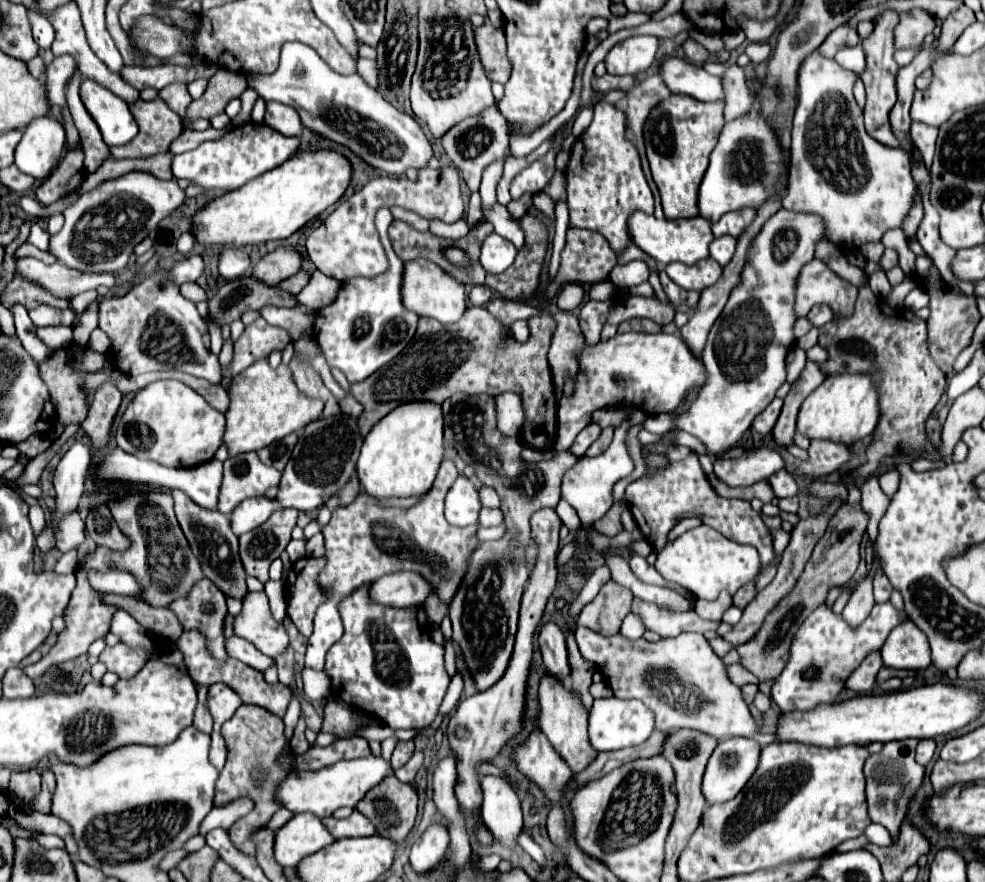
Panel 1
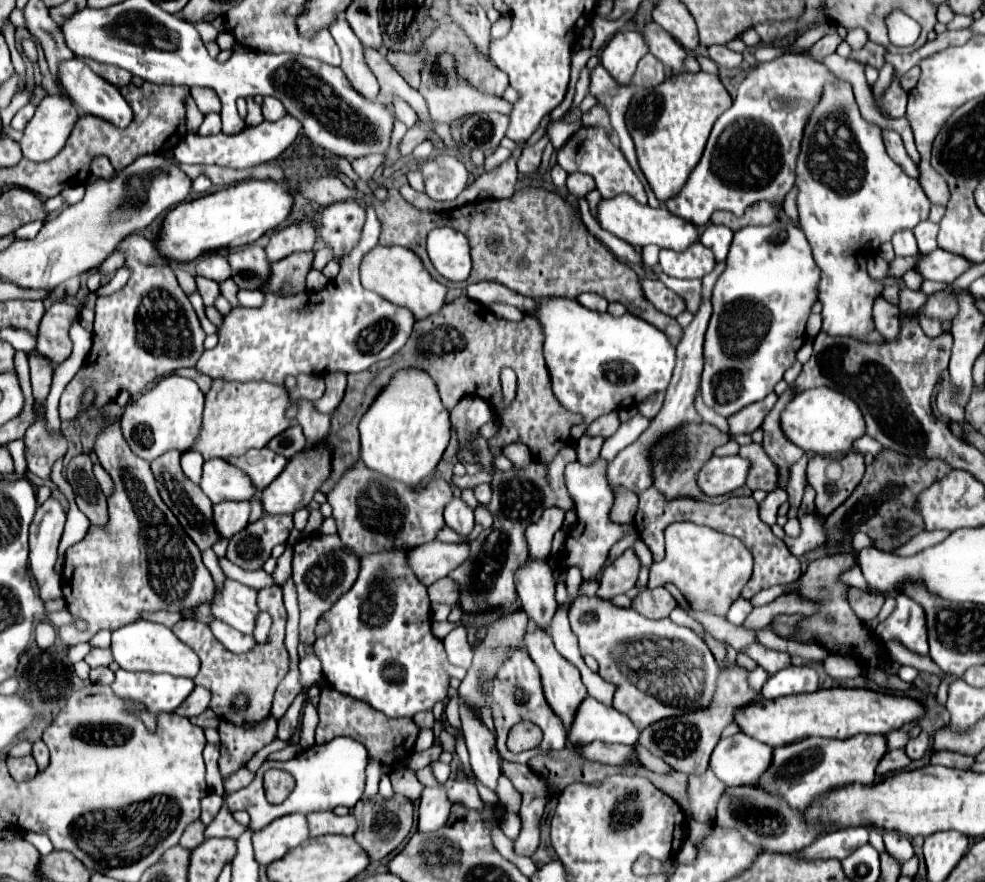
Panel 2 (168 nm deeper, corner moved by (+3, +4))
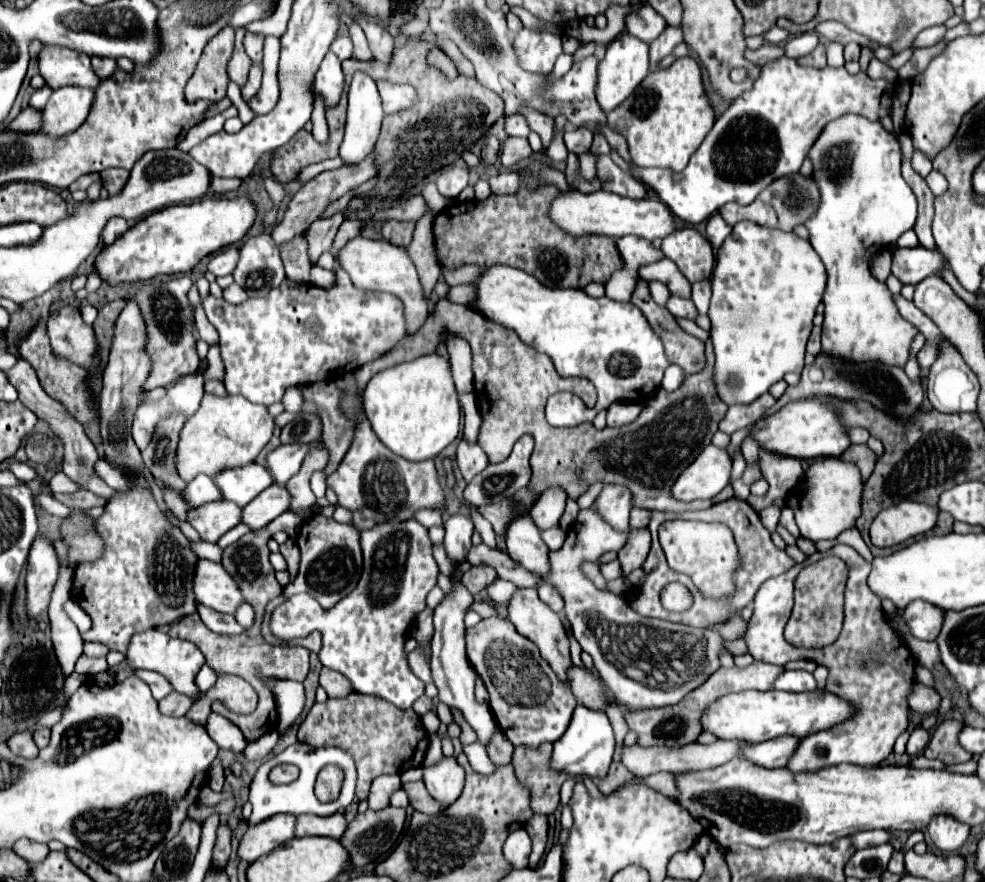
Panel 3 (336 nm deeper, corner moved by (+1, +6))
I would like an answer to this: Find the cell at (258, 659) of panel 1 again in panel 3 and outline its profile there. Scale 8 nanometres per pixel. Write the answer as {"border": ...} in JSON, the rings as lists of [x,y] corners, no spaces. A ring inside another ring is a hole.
{"border":[[[198,604],[198,614],[202,618],[202,622],[212,630],[212,632],[218,632],[218,634],[242,634],[244,628],[236,622],[234,616],[226,616],[222,612],[214,612],[202,604]]]}

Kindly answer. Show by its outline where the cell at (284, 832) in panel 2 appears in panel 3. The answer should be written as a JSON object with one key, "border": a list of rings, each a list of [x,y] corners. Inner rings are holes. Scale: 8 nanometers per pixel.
{"border":[[[292,814],[270,816],[268,820],[246,830],[238,848],[238,856],[246,862],[254,862],[294,838],[294,828],[296,816]]]}

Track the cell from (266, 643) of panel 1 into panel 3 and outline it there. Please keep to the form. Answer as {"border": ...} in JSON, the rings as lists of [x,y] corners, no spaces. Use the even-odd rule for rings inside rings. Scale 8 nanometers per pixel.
{"border":[[[202,558],[196,568],[194,594],[200,604],[226,614],[236,614],[238,606],[244,602],[238,584],[234,584],[234,578],[226,572],[226,568]]]}

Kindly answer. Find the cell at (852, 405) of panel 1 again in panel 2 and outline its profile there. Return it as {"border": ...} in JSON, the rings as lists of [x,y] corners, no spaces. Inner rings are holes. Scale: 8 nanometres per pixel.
{"border":[[[812,388],[794,396],[780,416],[780,426],[792,444],[818,456],[846,454],[852,448],[852,442],[864,434],[864,420],[856,402],[828,388]]]}

